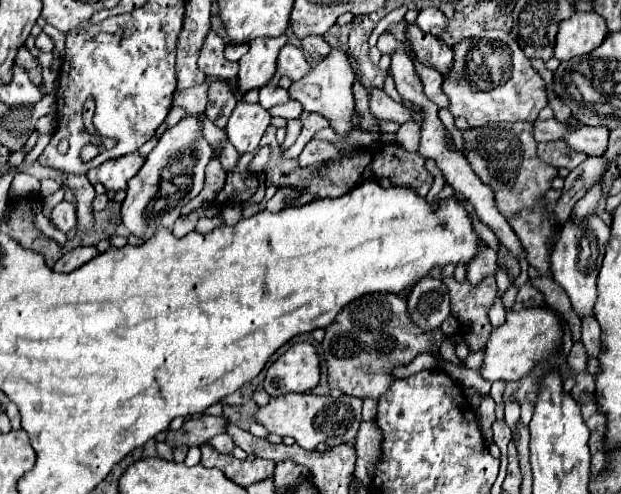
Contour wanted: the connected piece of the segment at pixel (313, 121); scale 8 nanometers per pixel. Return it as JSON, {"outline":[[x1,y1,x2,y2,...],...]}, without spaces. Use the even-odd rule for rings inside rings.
{"outline":[[306,111,306,113,300,115,300,119,302,119,302,123,304,123,304,129,302,129,300,137,296,139,296,143,294,143,290,149,286,149,286,155,288,155,288,157,298,157,300,151,304,149,304,145,314,137,314,133,318,133,320,129,326,129,326,127,330,125,330,121,324,119,324,117,318,115,318,113,308,113,308,111]]}

